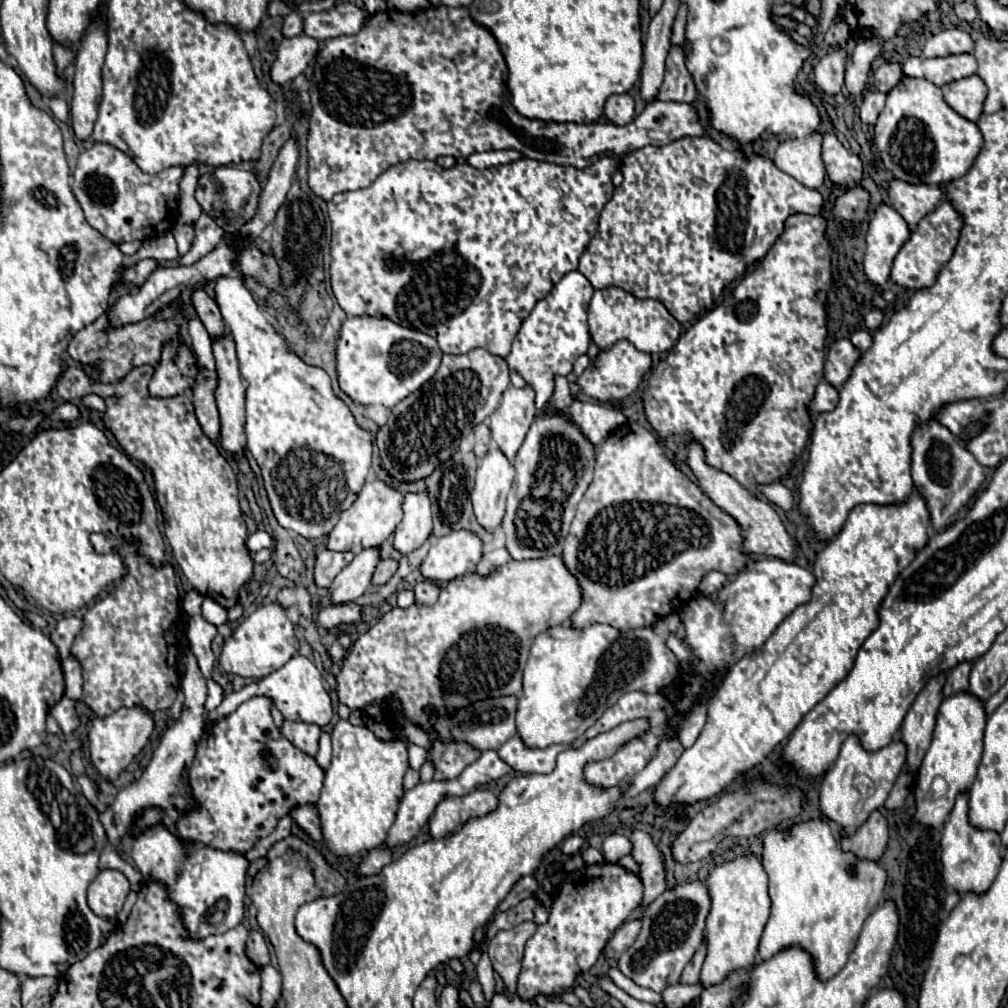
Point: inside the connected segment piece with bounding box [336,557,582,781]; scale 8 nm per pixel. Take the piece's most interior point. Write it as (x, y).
(469, 645)

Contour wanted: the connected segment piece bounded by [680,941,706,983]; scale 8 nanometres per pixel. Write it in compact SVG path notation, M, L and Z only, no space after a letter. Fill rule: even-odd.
M702 941L700 949L694 953L690 963L686 965L686 969L684 969L682 977L680 977L680 983L696 983L696 979L700 977L700 971L702 971L704 957L706 957L706 941Z

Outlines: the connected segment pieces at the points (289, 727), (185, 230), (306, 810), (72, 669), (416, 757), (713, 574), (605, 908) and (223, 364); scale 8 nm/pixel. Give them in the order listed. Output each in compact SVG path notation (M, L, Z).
M284 721L280 731L300 751L308 753L310 757L316 757L318 739L320 739L320 727L318 725L304 723L304 721Z
M176 223L174 225L174 239L176 239L176 243L178 243L178 253L180 256L184 255L184 251L188 251L190 249L190 245L192 245L192 237L194 237L194 227L192 225L180 225L180 223Z
M300 805L292 809L292 819L312 837L312 839L322 839L322 829L320 829L320 817L316 813L316 805Z
M70 653L62 661L62 671L66 679L66 697L78 701L82 695L82 669L80 669L80 661L76 661L76 655Z
M410 743L410 767L412 767L414 771L420 771L421 766L426 760L427 751L418 745L414 745L414 743Z
M710 571L704 579L702 579L702 583L700 583L700 593L704 593L704 595L710 595L710 593L714 593L716 589L720 589L723 587L727 580L727 576L723 573L718 573L718 571Z
M616 863L586 865L566 875L552 899L548 923L538 925L534 937L526 943L518 995L522 999L532 999L538 993L548 997L574 987L576 975L580 973L578 965L584 965L586 971L590 963L596 963L614 931L628 919L632 909L640 905L642 893L640 879Z
M224 335L220 339L216 339L212 343L214 349L214 357L216 357L216 369L218 369L218 389L216 389L216 403L218 403L218 411L220 411L220 421L222 421L222 429L220 429L220 445L226 453L230 453L234 457L234 461L240 461L244 457L246 451L246 437L244 437L244 387L242 387L242 377L240 377L240 367L238 367L238 359L236 359L236 349L234 349L234 341L230 335Z

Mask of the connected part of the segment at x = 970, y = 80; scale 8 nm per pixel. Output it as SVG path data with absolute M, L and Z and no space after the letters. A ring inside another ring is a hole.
M964 77L960 81L952 81L942 87L944 101L962 117L970 121L978 121L982 115L982 105L986 97L986 85L980 77Z

